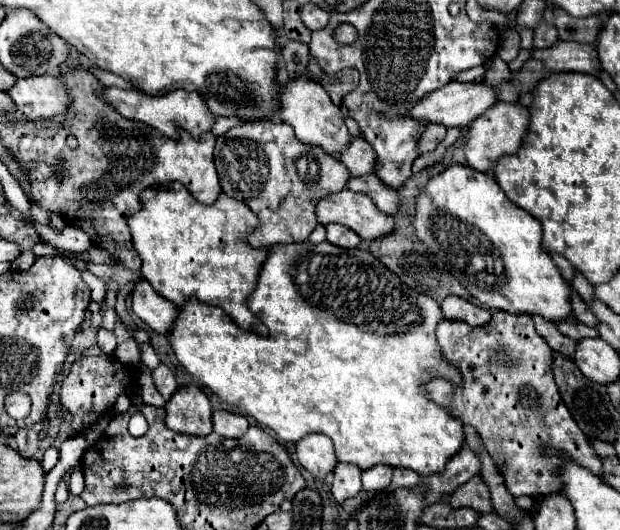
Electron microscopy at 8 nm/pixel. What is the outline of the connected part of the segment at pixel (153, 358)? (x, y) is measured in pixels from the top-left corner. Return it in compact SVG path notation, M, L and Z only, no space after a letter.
M137 344L139 347L140 359L142 359L142 363L144 363L148 369L154 369L154 367L160 363L160 359L158 359L156 351L154 351L153 347L150 344Z

